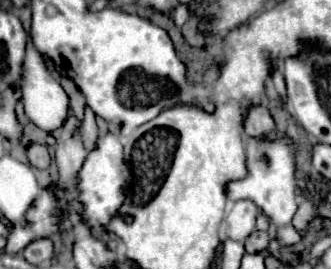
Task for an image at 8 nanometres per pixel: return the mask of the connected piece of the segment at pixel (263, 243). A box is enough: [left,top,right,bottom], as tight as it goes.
[244,231,270,253]

